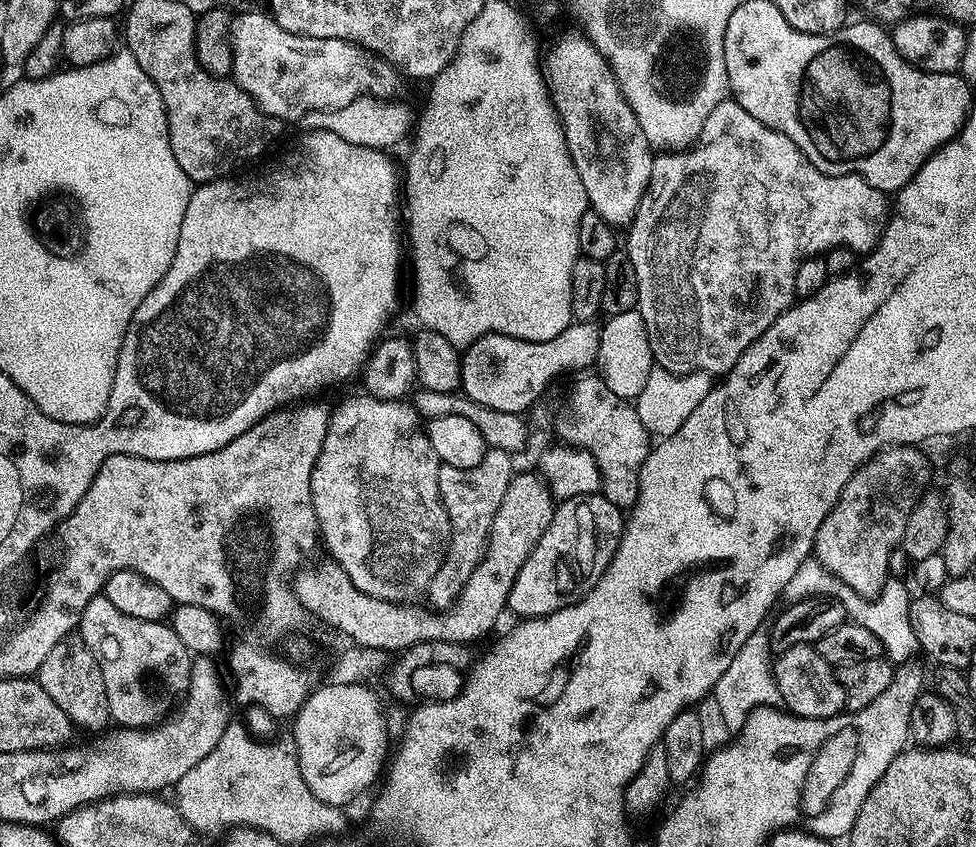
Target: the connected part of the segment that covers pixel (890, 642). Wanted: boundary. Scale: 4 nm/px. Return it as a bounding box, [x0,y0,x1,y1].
[782,558,920,666]

